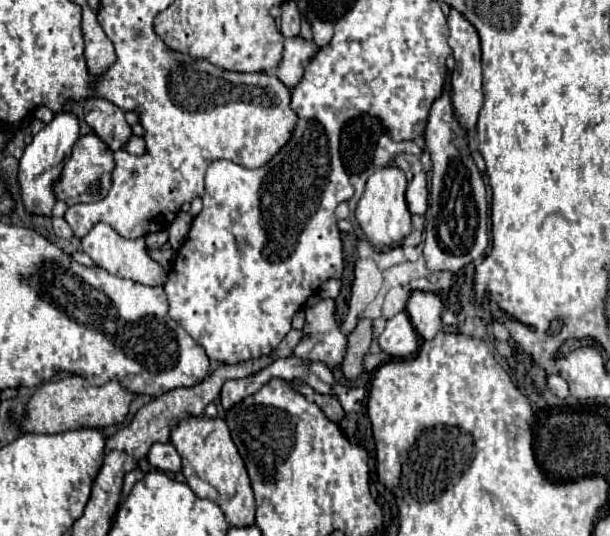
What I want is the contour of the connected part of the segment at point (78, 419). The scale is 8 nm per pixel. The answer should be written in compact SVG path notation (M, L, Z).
M69 374L57 382L45 382L27 404L27 416L23 432L43 432L57 434L69 432L73 428L107 428L121 424L127 418L129 406L135 394L119 384L119 380L109 380L103 386L91 386L85 378Z

